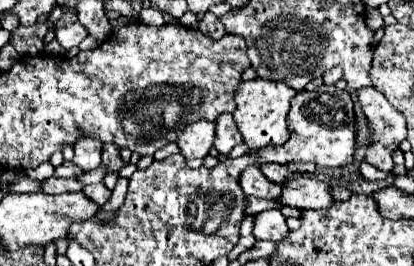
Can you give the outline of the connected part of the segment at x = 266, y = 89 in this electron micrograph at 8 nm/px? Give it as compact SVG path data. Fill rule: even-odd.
M249 80L241 82L235 90L235 104L237 108L233 110L233 120L237 124L237 130L243 136L243 142L251 150L261 150L265 146L281 146L289 138L289 128L287 128L287 112L289 112L289 102L297 92L291 90L283 82L273 82L273 80Z

